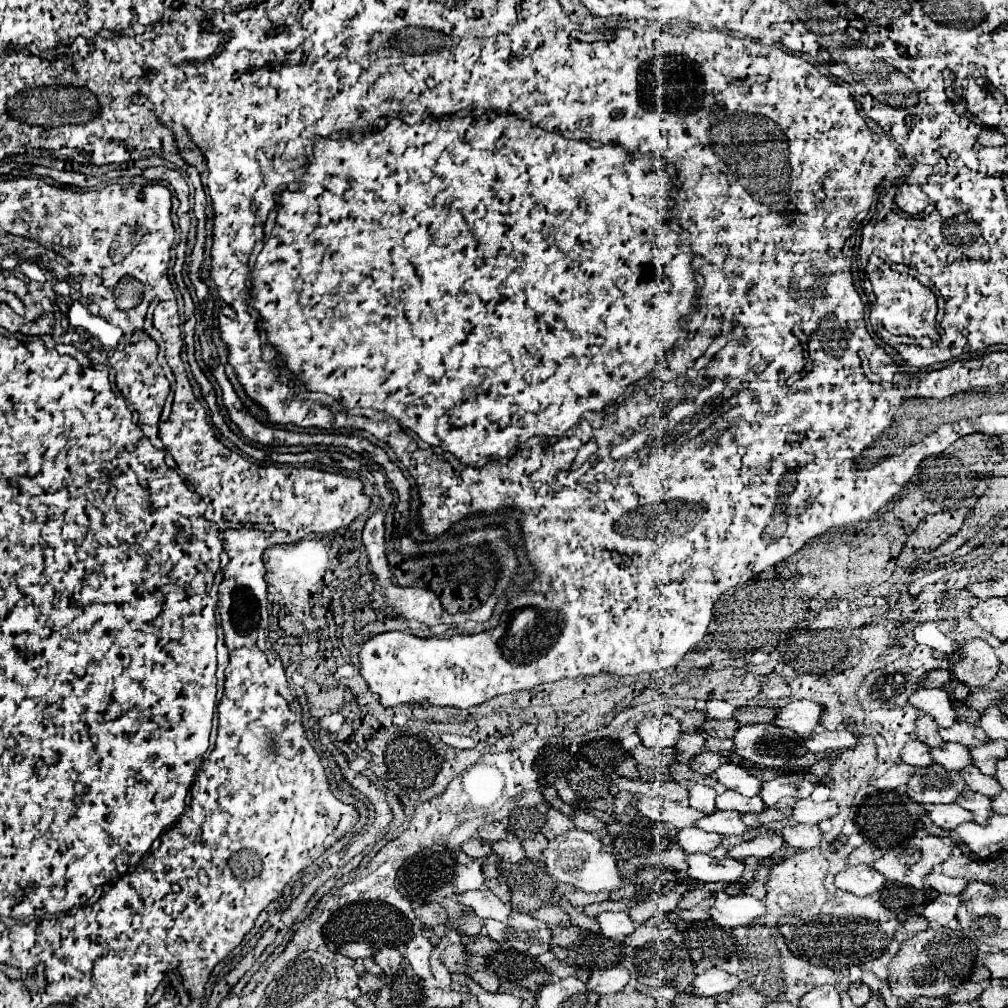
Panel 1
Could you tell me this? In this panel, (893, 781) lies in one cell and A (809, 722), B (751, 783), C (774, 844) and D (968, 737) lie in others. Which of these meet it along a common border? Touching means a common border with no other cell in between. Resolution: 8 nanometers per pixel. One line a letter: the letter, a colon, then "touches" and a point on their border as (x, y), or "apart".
A: apart
B: apart
C: apart
D: apart

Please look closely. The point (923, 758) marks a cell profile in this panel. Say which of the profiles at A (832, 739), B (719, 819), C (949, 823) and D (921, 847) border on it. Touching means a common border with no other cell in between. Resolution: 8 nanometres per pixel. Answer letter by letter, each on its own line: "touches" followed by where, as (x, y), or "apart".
A: apart
B: apart
C: apart
D: apart

